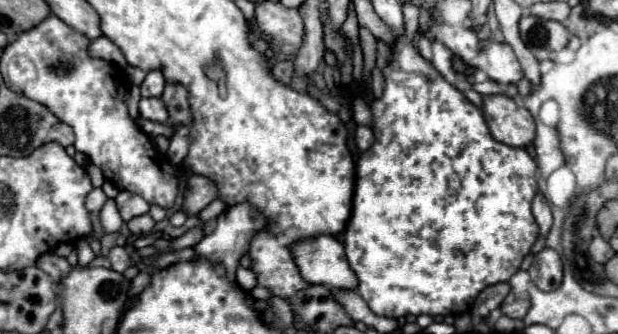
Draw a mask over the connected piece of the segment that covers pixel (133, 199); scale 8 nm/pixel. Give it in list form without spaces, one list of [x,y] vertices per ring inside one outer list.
[[[120,191],[116,197],[116,205],[118,205],[118,211],[124,221],[130,221],[132,217],[144,215],[150,209],[150,205],[140,195],[130,193],[130,191]]]

